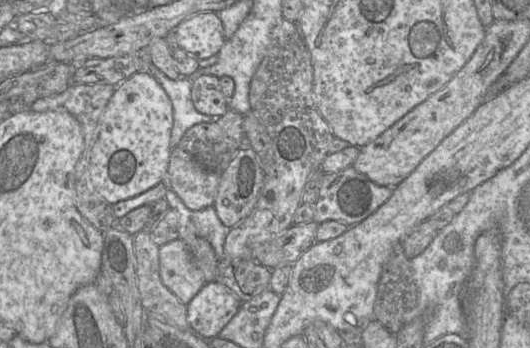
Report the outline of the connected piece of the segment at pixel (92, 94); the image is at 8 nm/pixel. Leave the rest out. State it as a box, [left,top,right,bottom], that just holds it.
[30,83,115,147]

